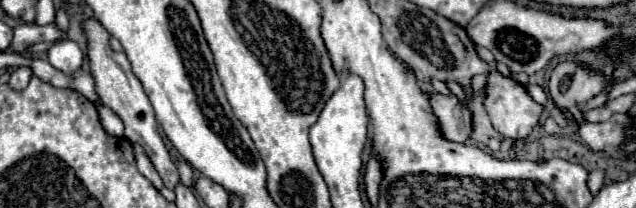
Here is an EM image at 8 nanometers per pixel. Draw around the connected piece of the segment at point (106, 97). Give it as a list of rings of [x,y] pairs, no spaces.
[[[88,19],[86,21],[86,37],[88,37],[88,59],[90,59],[90,73],[92,77],[96,79],[96,93],[100,95],[100,101],[110,107],[124,123],[126,131],[124,131],[124,137],[130,141],[130,143],[138,143],[142,145],[142,149],[146,151],[146,155],[150,157],[152,165],[156,167],[158,175],[162,177],[164,185],[168,189],[174,189],[174,185],[180,181],[178,179],[178,171],[176,171],[176,165],[172,163],[170,159],[170,153],[168,149],[164,147],[164,141],[158,133],[158,123],[154,119],[154,109],[140,85],[140,81],[134,77],[132,69],[130,69],[130,63],[126,59],[126,55],[120,51],[112,51],[108,47],[108,39],[110,35],[102,31],[100,23],[96,19]]]

